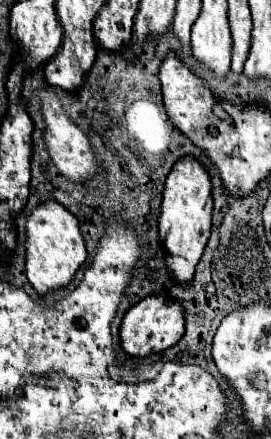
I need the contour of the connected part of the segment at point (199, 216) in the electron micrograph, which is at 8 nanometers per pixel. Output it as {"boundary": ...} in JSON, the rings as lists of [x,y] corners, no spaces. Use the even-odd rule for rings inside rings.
{"boundary":[[[184,156],[180,158],[172,172],[168,174],[164,198],[162,198],[162,214],[160,214],[160,240],[168,252],[166,264],[172,276],[178,282],[190,282],[198,260],[202,258],[204,246],[210,236],[212,226],[212,182],[208,170],[194,158]]]}

